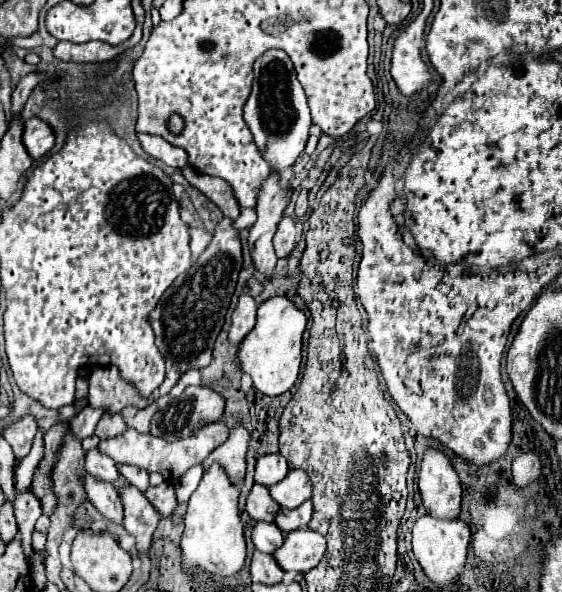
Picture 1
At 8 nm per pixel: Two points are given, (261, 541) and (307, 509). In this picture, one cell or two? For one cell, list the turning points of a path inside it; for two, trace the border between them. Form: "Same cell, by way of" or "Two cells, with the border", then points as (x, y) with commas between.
Two cells, with the border (274, 523), (277, 524), (280, 527), (280, 530), (282, 530), (282, 532), (285, 532), (286, 534)

